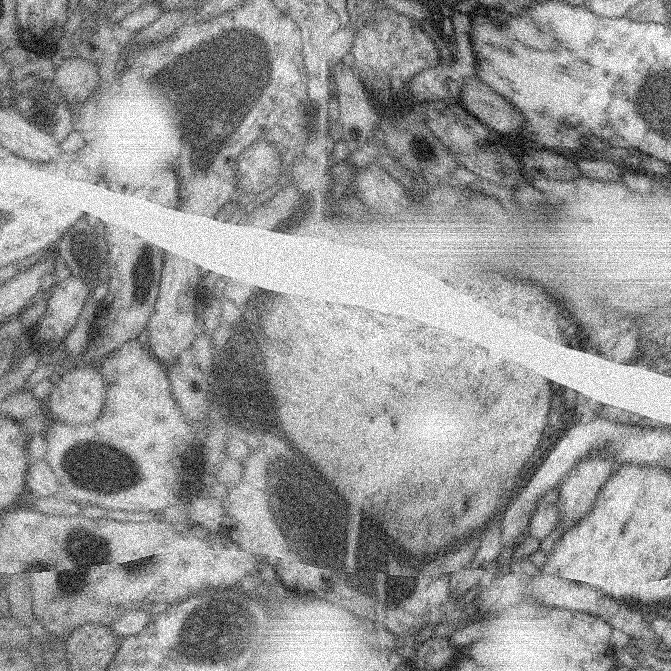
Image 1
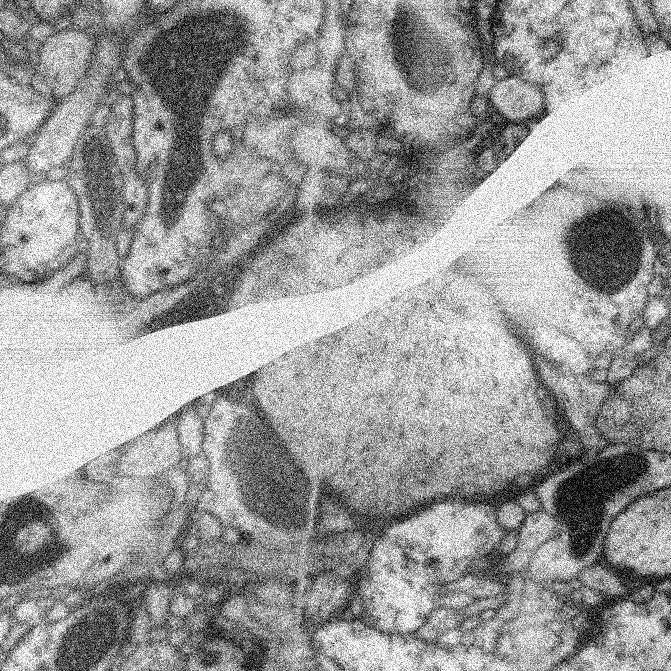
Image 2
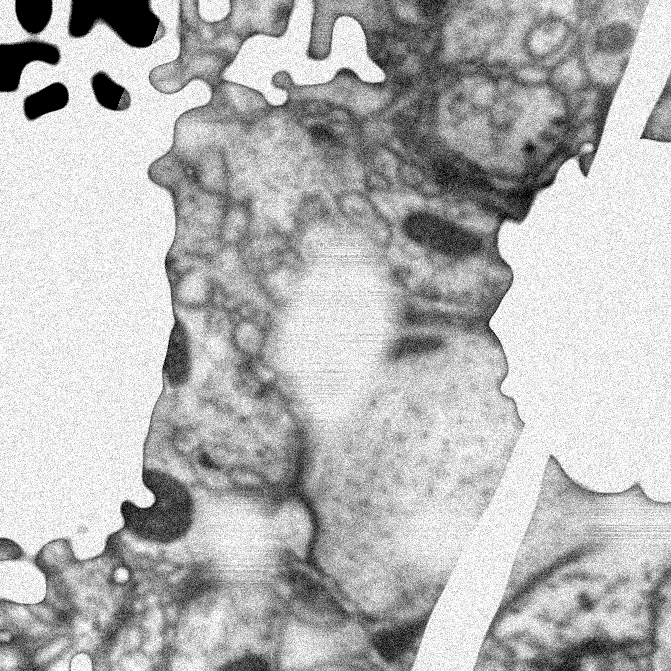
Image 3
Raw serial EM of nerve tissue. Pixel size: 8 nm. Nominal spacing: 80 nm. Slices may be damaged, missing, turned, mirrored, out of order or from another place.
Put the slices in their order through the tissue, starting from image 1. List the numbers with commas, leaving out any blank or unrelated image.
1, 2, 3

